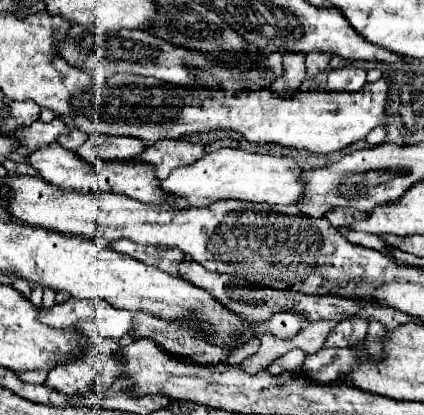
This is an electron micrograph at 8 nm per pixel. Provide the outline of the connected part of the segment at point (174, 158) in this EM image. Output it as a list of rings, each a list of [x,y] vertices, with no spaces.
[[[188,138],[178,140],[160,140],[152,146],[148,146],[138,160],[150,162],[158,170],[158,178],[168,178],[174,168],[192,166],[198,158],[206,156],[206,144],[204,142],[192,142]]]

